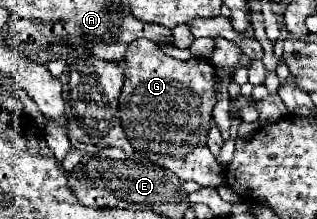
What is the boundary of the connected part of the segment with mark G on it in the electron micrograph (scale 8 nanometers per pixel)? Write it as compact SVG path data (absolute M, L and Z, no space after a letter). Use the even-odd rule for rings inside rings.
M137 39L131 43L127 51L125 63L125 85L119 97L119 115L125 129L127 139L135 147L137 153L145 155L147 159L155 159L161 167L167 167L183 181L195 181L201 187L219 187L225 183L223 167L211 155L207 147L207 131L211 127L211 111L215 105L215 69L203 59L189 59L187 63L177 61L165 55L155 43L149 39Z

